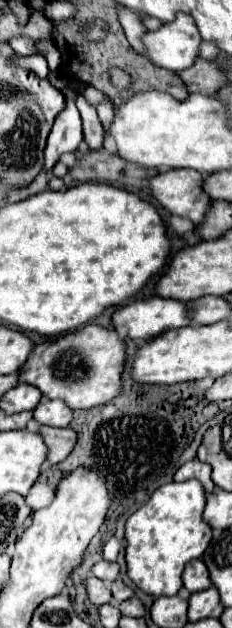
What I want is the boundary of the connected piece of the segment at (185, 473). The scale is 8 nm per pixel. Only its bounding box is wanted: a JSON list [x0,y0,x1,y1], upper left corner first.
[174,458,214,494]

